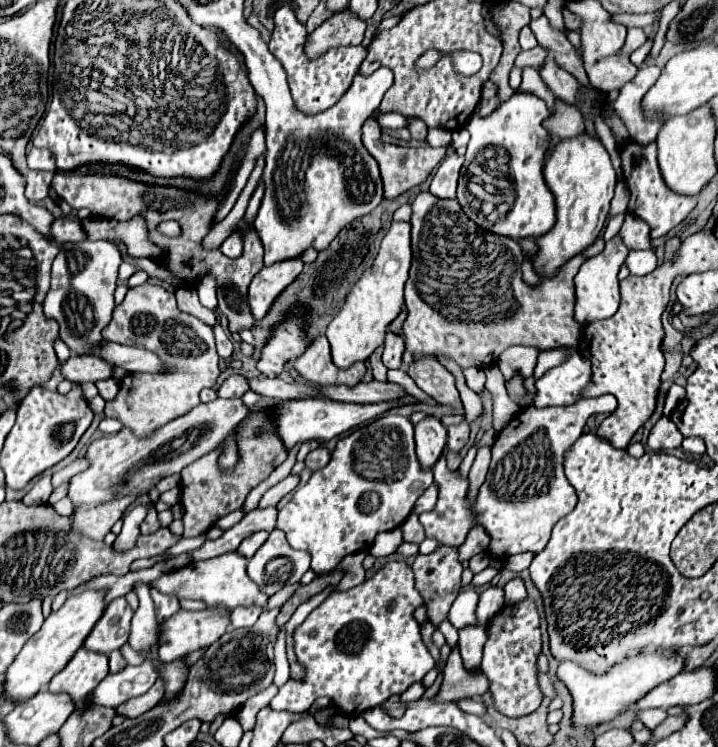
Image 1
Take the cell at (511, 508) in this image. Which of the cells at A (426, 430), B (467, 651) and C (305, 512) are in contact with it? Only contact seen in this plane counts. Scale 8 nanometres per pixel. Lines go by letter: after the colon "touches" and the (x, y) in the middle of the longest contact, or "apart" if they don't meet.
A: touches (439, 458)
B: apart
C: touches (432, 476)

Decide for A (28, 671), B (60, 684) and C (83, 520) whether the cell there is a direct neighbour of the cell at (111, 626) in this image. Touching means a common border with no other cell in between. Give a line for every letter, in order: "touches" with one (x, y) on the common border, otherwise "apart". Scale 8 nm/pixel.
A: touches (94, 625)
B: touches (95, 651)
C: apart

